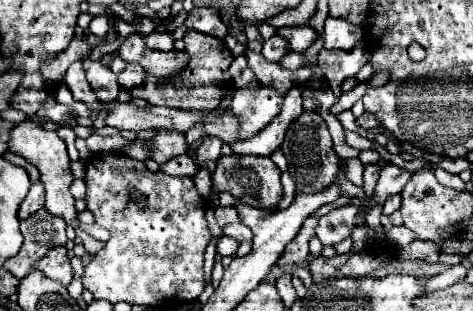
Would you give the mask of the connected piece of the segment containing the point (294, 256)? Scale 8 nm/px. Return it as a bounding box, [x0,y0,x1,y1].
[277,217,319,265]

